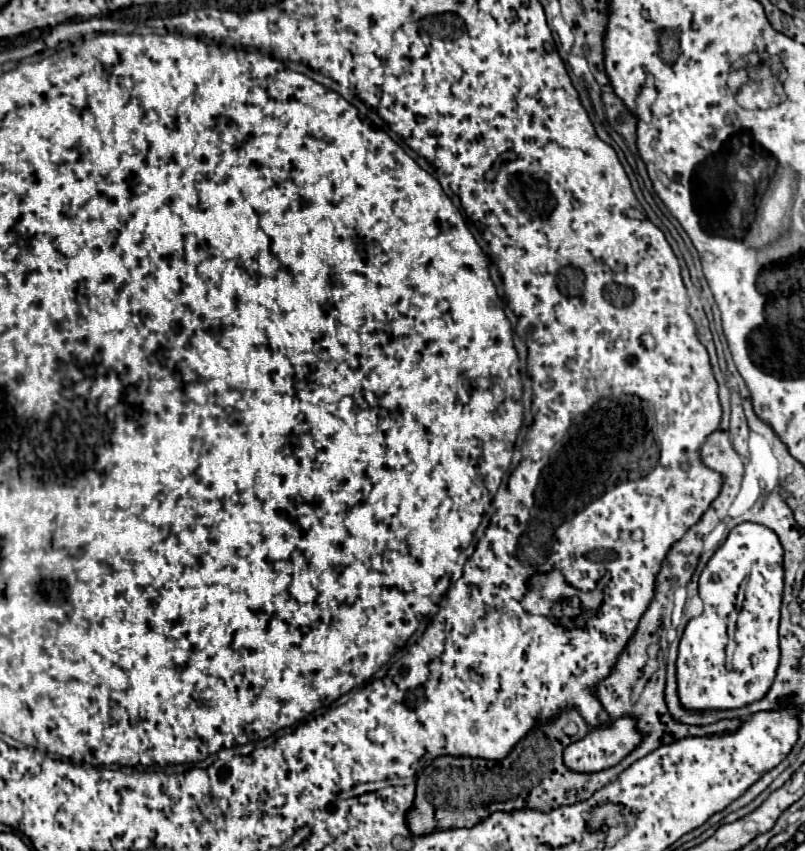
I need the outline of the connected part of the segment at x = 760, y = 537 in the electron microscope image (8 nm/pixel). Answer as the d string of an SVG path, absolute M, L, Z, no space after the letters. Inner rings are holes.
M743 522L735 526L701 572L699 596L705 602L705 610L701 616L687 622L679 644L677 696L685 710L703 712L743 708L761 700L769 692L779 664L777 626L780 621L783 587L783 548L777 534L755 522ZM747 578L745 604L739 612L737 622L737 648L733 666L733 658L731 664L727 664L725 656L727 616L733 612L737 590L741 582L747 582Z

